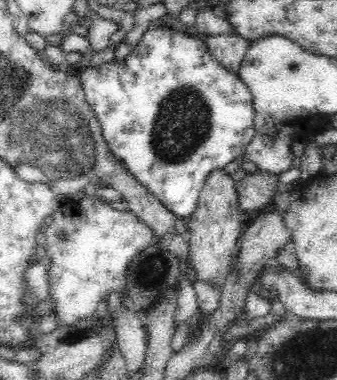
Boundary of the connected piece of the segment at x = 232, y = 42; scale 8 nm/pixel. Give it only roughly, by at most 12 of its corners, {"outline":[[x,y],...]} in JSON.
{"outline":[[227,33],[199,38],[221,65],[238,75],[252,40]]}

